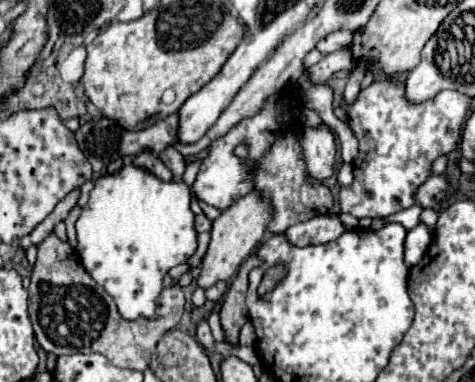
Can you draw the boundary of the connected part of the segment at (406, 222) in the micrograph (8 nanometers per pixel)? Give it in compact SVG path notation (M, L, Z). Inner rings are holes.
M415 204L415 206L407 208L407 210L401 210L397 214L391 214L387 220L389 222L399 222L407 230L411 230L411 228L415 228L421 222L421 212L423 212L423 208L419 204Z

